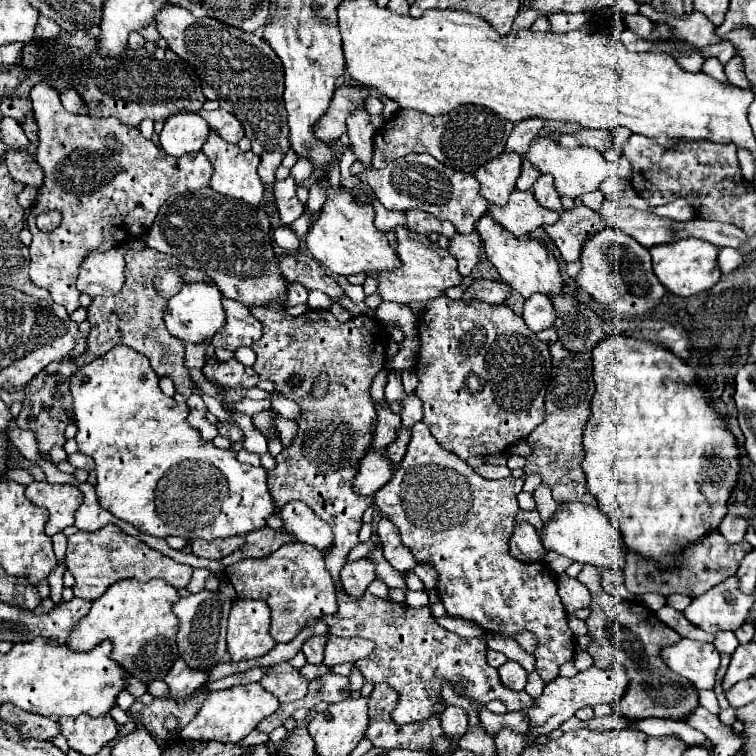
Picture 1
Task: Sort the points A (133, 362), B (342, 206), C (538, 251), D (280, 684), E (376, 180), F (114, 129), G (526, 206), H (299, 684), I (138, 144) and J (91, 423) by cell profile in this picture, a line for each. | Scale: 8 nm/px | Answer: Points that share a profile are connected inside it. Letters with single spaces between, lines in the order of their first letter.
A J
B
C
D H
E
F I
G

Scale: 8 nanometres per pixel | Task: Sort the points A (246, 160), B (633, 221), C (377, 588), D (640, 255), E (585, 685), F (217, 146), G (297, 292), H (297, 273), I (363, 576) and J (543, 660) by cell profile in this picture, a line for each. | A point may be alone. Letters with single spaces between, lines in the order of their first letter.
A F
B
C
D
E
G
H
I
J

